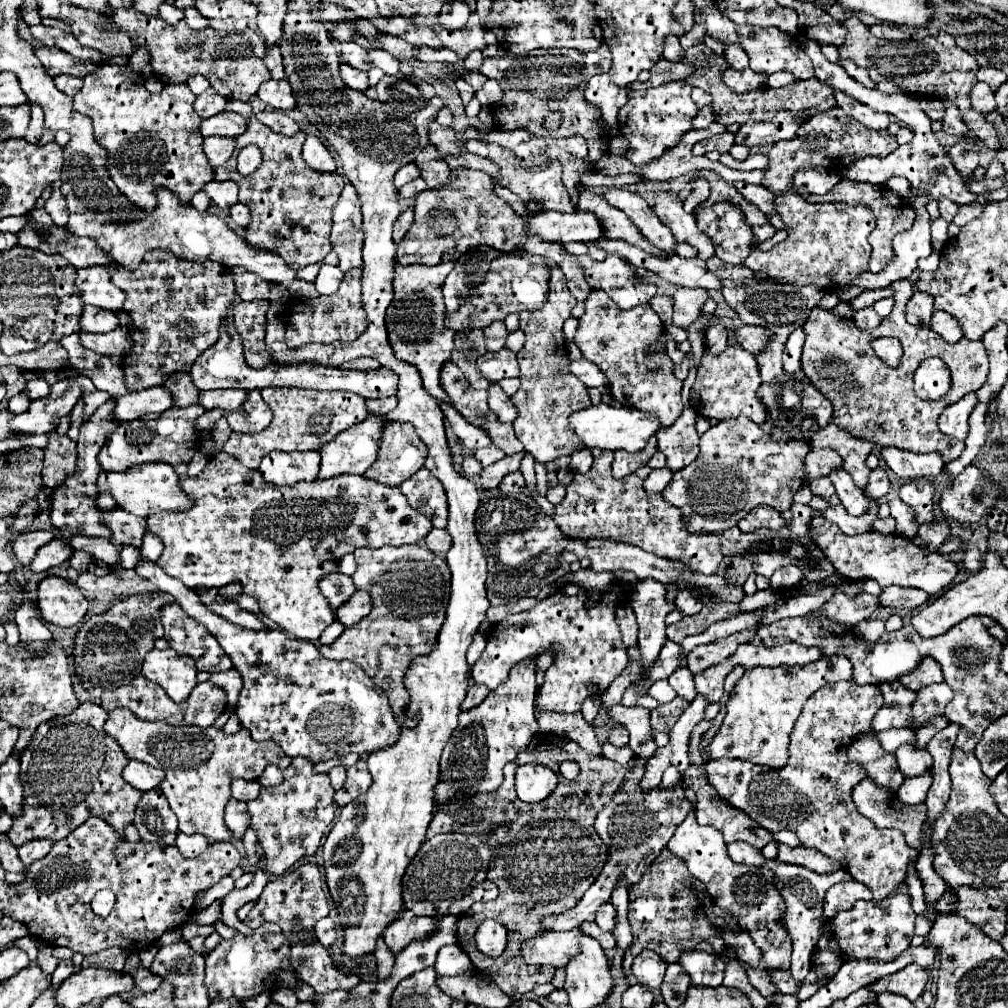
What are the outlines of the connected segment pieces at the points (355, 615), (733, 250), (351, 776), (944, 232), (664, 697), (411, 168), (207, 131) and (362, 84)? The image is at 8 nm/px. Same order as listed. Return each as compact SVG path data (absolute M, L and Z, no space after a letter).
M356 591L350 597L350 603L346 603L346 607L342 607L342 611L338 611L338 619L346 625L352 627L354 623L362 621L366 615L370 615L372 611L372 597L368 591Z
M716 203L714 207L696 209L698 229L714 243L716 255L730 265L740 265L756 245L752 227L738 205Z
M364 753L354 767L348 767L348 779L346 779L344 787L340 791L336 791L336 795L334 795L334 803L338 807L348 805L358 795L366 793L368 787L372 785L372 775L370 775L370 771L366 767L366 761L368 761L368 753Z
M943 218L933 221L931 224L931 243L934 250L941 251L948 242L948 226L949 223Z
M662 679L662 681L656 681L654 687L650 687L648 691L654 699L658 699L658 703L668 703L672 701L676 695L674 695L674 689L668 685L668 679Z
M410 163L410 165L402 167L402 169L396 173L394 183L398 183L398 189L400 189L402 185L406 185L408 181L412 181L412 179L416 179L416 177L420 177L420 171L418 171L416 163Z
M222 111L222 115L200 121L200 133L204 137L210 137L210 135L238 137L242 135L242 131L246 131L246 119L232 111Z
M346 63L340 65L340 77L344 81L346 87L350 89L358 89L358 91L366 91L368 85L366 85L366 73L354 69L354 67L348 67Z

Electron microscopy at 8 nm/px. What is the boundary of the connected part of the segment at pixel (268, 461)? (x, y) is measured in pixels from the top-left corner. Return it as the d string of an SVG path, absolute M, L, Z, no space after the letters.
M272 451L260 463L260 475L274 485L294 485L298 481L314 481L320 467L320 455L316 451L286 453Z

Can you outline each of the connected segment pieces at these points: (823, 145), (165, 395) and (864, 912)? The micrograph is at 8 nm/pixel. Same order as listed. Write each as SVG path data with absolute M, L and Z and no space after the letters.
M832 109L812 115L798 129L796 137L790 141L778 141L768 153L768 167L764 169L762 187L772 193L786 193L790 189L780 189L780 183L792 183L792 177L800 169L826 167L826 169L844 169L862 157L886 157L898 147L896 137L888 131L870 131L862 127L856 119L850 119L844 111Z
M150 387L146 391L132 391L116 401L114 415L120 423L134 421L144 413L162 413L174 407L174 397L164 387Z
M894 893L884 897L882 901L858 901L850 911L842 911L836 915L836 919L830 923L830 931L838 939L842 951L852 959L896 959L900 953L904 953L910 947L910 937L914 935L914 919L916 913L910 905L910 897L902 893Z

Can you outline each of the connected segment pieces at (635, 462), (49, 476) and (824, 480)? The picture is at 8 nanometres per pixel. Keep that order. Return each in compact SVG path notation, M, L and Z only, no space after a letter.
M650 439L650 443L642 451L638 451L638 455L630 455L628 451L614 451L612 475L616 479L622 479L622 477L634 473L638 467L642 467L650 461L650 457L656 453L656 449L658 449L658 441Z
M56 431L48 433L50 441L44 449L44 469L42 469L42 483L44 487L58 487L66 477L74 473L76 463L76 443L70 441L66 435L58 435Z
M818 477L818 479L810 481L808 487L814 495L834 495L834 485L830 483L828 477Z

